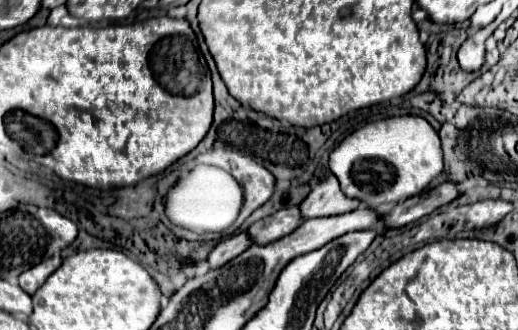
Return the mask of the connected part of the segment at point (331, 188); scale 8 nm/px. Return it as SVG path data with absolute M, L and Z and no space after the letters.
M329 175L325 181L321 181L313 191L307 195L307 199L299 205L301 207L301 219L315 219L315 217L329 217L329 215L345 215L349 211L355 211L361 203L357 199L347 197L339 189L339 181L335 175Z

